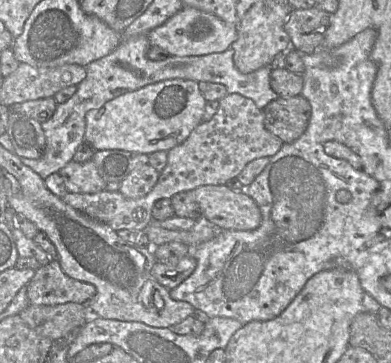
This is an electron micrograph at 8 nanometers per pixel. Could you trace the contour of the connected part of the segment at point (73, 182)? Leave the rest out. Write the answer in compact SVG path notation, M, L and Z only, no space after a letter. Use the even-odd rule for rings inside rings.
M72 160L58 174L63 178L68 192L97 193L106 189L119 190L119 185L106 183L93 160L83 163Z

